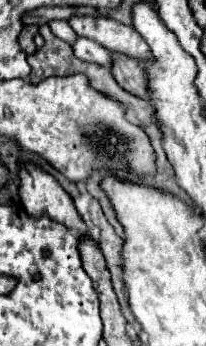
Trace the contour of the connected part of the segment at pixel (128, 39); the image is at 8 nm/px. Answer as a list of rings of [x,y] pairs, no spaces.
[[[74,16],[74,18],[70,18],[70,26],[76,30],[78,36],[90,38],[112,52],[126,54],[126,56],[142,60],[142,62],[154,60],[150,56],[148,44],[142,40],[142,36],[134,28],[124,26],[118,20]]]

